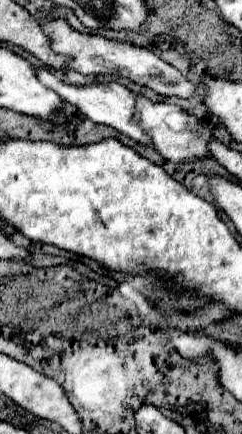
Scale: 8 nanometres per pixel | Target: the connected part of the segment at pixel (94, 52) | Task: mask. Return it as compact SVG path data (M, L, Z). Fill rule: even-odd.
M44 19L40 21L40 25L44 33L50 35L52 49L60 55L66 55L70 59L68 65L82 75L94 75L94 77L96 75L116 75L116 77L130 79L132 83L150 87L154 93L162 97L184 97L184 99L196 97L196 85L190 83L176 67L162 61L158 55L154 55L150 49L136 47L130 43L118 43L118 41L112 41L100 35L82 35L74 31L64 19L54 19L54 21Z

